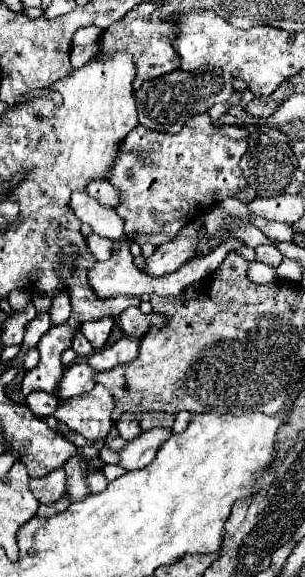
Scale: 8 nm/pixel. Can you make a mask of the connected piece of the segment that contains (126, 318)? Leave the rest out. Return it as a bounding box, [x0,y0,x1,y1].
[119,306,166,337]

